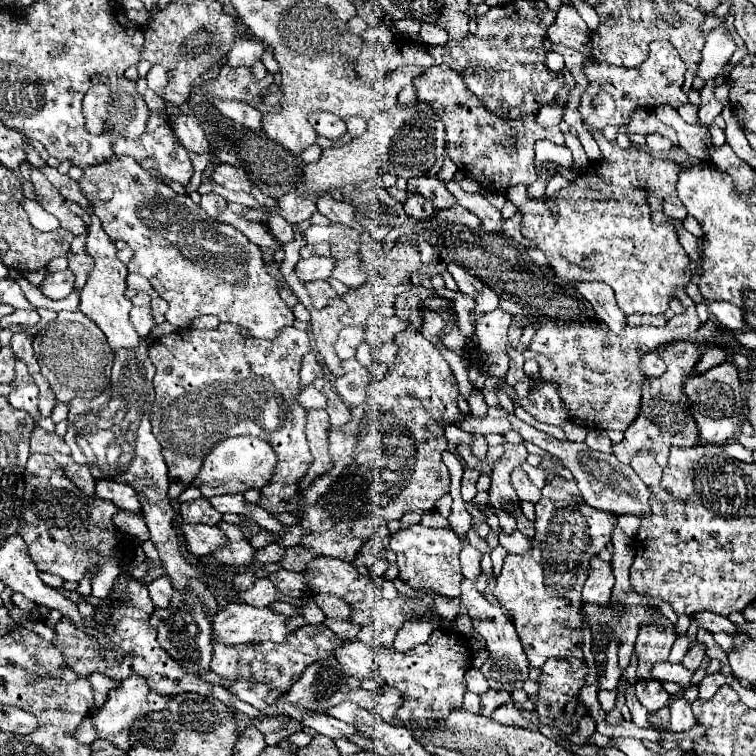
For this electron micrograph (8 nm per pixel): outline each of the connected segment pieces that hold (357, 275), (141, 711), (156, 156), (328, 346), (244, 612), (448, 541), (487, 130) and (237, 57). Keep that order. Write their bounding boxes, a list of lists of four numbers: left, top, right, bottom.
[[323,224,369,288],[91,678,169,750],[113,114,193,186],[305,296,349,376],[213,604,289,646],[389,524,461,596],[413,66,565,192],[227,40,265,68]]

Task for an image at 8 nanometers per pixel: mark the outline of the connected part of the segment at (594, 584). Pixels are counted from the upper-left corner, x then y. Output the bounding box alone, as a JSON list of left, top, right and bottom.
[583,556,615,606]

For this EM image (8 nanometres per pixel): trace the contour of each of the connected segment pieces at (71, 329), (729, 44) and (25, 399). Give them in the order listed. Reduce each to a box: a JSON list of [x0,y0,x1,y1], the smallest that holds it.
[[33,312,113,402],[697,28,735,82],[7,360,37,412]]

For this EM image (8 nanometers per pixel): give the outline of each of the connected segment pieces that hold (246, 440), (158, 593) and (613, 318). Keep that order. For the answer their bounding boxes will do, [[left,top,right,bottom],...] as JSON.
[[193,436,277,498],[147,576,173,608],[577,282,627,334]]

